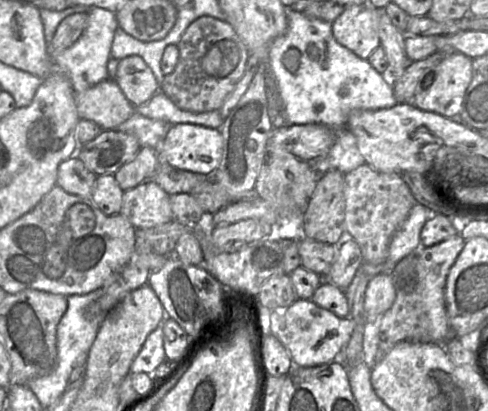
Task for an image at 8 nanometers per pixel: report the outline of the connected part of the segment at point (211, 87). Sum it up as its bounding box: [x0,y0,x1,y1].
[160,16,250,113]

